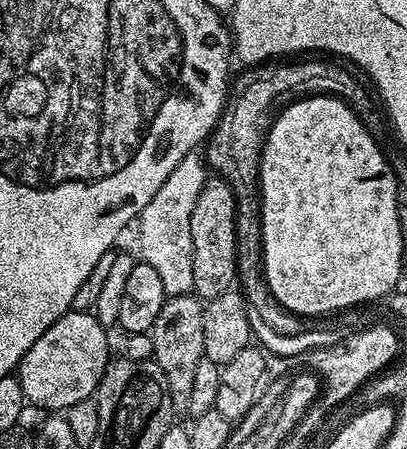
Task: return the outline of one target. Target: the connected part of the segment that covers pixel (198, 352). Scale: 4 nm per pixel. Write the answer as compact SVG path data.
M195 295L170 296L165 299L162 310L158 310L158 318L154 318L150 333L154 342L154 354L158 370L166 378L168 393L172 399L173 409L187 409L190 402L190 390L194 386L194 374L198 370L198 362L204 359L202 346L202 318L204 304Z

